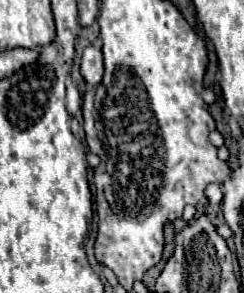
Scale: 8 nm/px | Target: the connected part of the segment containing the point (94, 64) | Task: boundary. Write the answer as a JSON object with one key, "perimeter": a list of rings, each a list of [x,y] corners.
{"perimeter":[[[91,44],[89,48],[85,48],[83,52],[83,60],[81,60],[81,74],[85,78],[87,84],[97,86],[103,78],[103,54],[99,44]]]}

